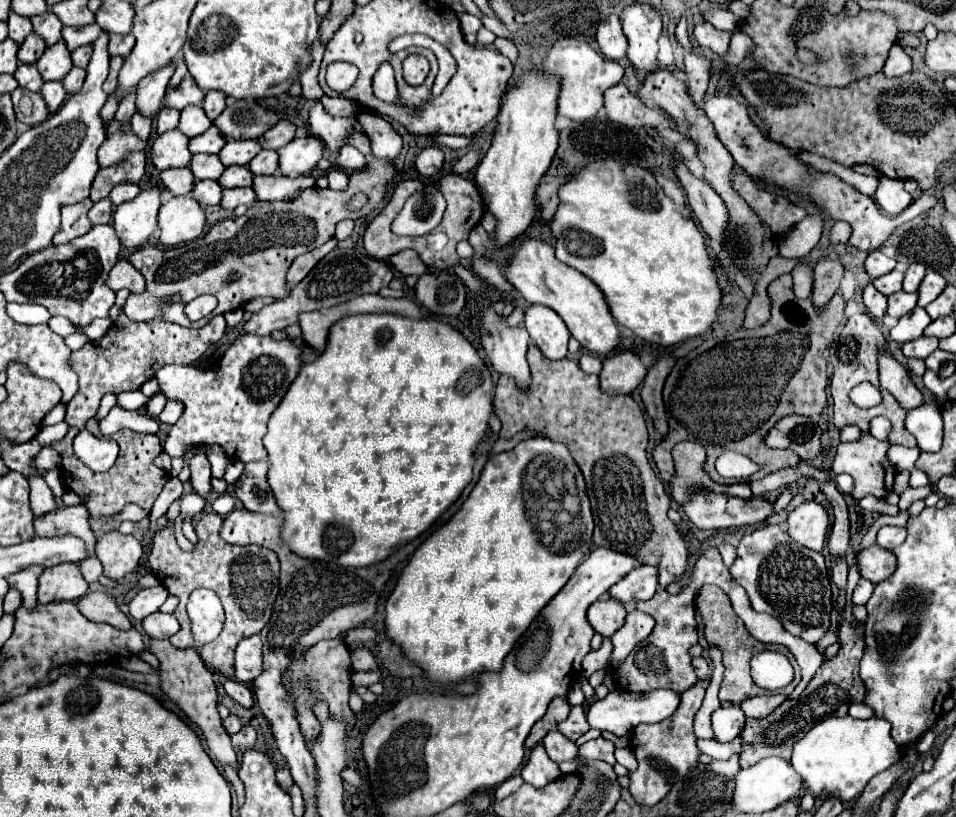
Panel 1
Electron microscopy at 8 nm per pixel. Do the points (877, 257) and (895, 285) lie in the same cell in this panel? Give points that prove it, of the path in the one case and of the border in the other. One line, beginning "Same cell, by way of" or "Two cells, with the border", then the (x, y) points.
Two cells, with the border (872, 280), (877, 279), (877, 277), (882, 277), (883, 275), (888, 275), (889, 273), (891, 273), (891, 271), (895, 270)

